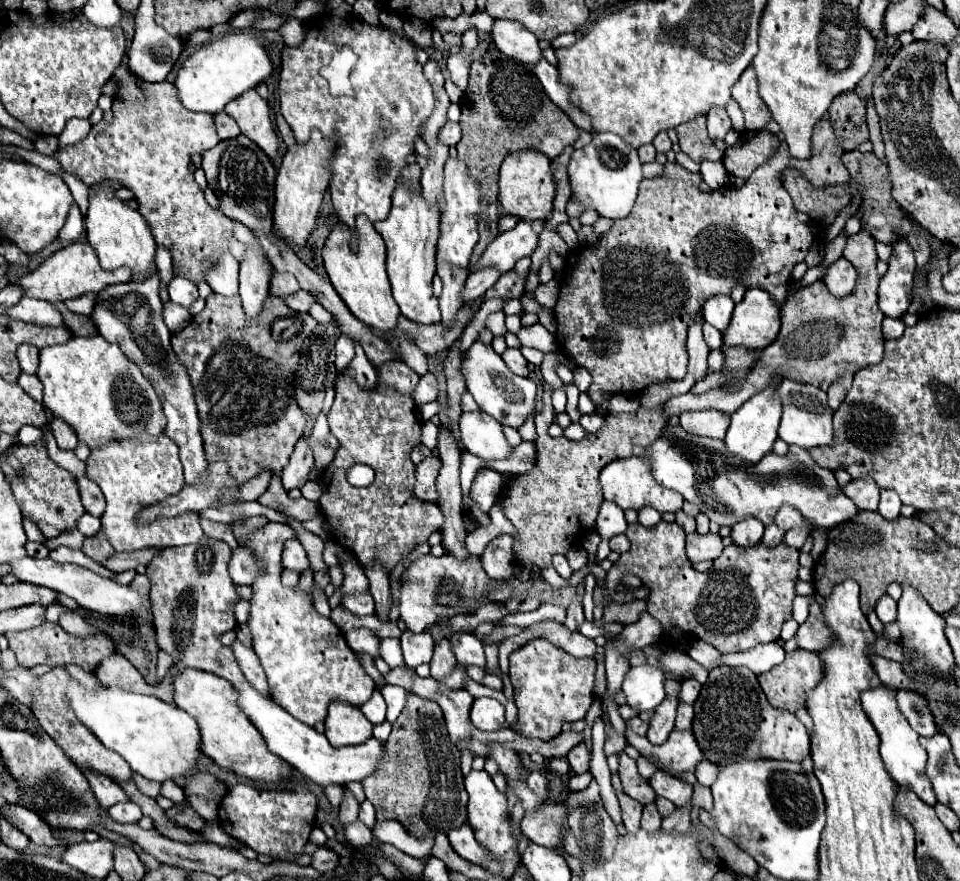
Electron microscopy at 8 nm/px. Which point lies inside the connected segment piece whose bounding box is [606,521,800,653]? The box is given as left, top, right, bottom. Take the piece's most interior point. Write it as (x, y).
(742, 601)

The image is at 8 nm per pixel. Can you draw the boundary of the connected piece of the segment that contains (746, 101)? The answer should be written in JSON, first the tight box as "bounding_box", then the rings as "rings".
{"bounding_box":[732,67,770,131],"rings":[[[748,67],[736,85],[732,87],[732,99],[740,105],[746,119],[748,131],[758,131],[770,121],[770,111],[766,109],[764,101],[758,97],[758,85],[756,85],[756,73],[752,67]]]}

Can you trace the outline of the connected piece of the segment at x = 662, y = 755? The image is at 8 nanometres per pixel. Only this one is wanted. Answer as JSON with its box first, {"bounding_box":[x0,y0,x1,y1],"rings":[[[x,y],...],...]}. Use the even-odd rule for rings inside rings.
{"bounding_box":[626,727,704,775],"rings":[[[626,727],[626,739],[630,745],[634,745],[642,755],[652,755],[664,771],[676,775],[682,771],[694,771],[696,765],[704,759],[702,749],[698,747],[698,741],[694,741],[692,729],[688,731],[672,731],[666,743],[662,745],[650,745],[646,737],[640,737],[638,733],[632,733],[630,727]]]}

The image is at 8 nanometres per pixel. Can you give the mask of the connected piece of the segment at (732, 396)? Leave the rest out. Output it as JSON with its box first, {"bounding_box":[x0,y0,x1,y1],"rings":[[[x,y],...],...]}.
{"bounding_box":[666,229,884,413],"rings":[[[866,229],[848,237],[844,257],[852,261],[858,269],[858,287],[850,297],[834,297],[822,280],[814,282],[810,287],[800,289],[796,295],[788,297],[780,307],[782,327],[772,345],[762,351],[762,357],[754,365],[754,369],[744,377],[744,381],[736,389],[712,389],[706,393],[686,393],[672,397],[666,407],[674,413],[684,411],[702,411],[702,409],[718,409],[726,413],[734,413],[744,401],[752,395],[766,389],[766,385],[776,379],[794,379],[798,383],[816,385],[822,391],[828,391],[830,383],[844,375],[856,373],[862,367],[874,365],[882,361],[884,351],[884,335],[882,335],[882,319],[884,313],[878,307],[878,275],[876,275],[876,241],[866,233]]]}

